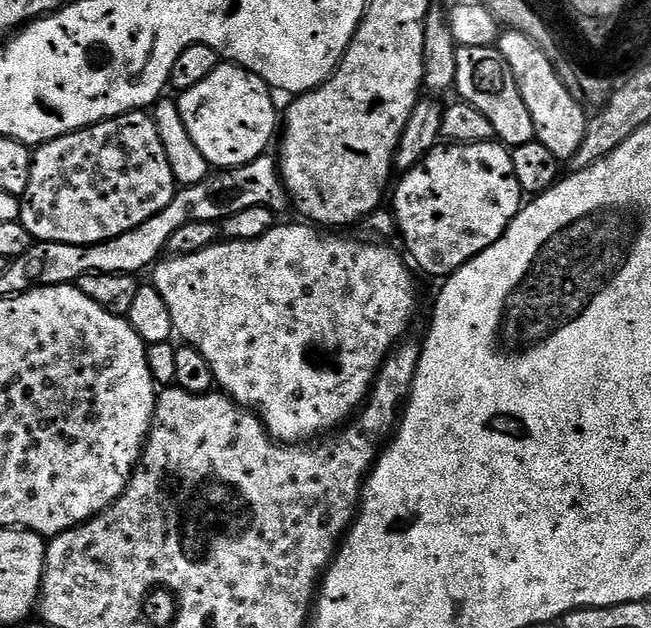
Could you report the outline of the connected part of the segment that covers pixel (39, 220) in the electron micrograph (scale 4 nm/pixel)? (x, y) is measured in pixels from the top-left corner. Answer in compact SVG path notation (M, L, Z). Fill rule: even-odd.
M147 111L127 112L48 140L33 151L30 182L20 197L19 221L32 235L33 241L42 244L101 244L134 230L134 226L142 226L142 222L146 222L146 218L154 218L158 210L166 210L177 191L174 170L170 170L162 138L158 138L158 126Z

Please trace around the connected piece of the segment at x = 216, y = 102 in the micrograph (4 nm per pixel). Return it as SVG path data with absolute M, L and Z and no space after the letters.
M220 62L198 86L179 93L176 105L190 138L194 138L194 146L202 150L202 158L213 169L227 170L246 166L269 151L268 143L278 132L278 112L276 116L272 96L273 89L258 74L237 64Z

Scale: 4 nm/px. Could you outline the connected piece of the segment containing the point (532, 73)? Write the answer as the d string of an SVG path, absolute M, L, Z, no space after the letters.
M513 28L501 31L498 47L510 66L510 74L514 74L514 82L518 82L518 90L522 90L522 102L526 102L526 110L530 110L530 118L534 118L535 140L542 142L546 150L551 150L554 158L562 162L571 161L572 156L578 154L578 146L582 146L582 138L588 129L590 116L584 113L585 105L575 100L566 86L562 86L550 58L546 58L546 54L542 54L526 34Z

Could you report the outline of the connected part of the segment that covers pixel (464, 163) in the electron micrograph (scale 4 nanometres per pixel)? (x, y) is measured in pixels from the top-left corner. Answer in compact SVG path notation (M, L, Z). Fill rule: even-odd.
M496 140L477 144L445 143L430 150L430 154L422 158L422 162L418 162L399 178L401 180L395 181L394 191L390 196L390 211L396 218L399 239L404 239L409 252L407 255L410 260L412 255L411 263L417 269L420 267L426 275L440 276L439 278L451 276L466 262L482 254L482 250L494 246L494 242L502 238L526 200L526 194L518 186L518 178L514 175L512 153Z

